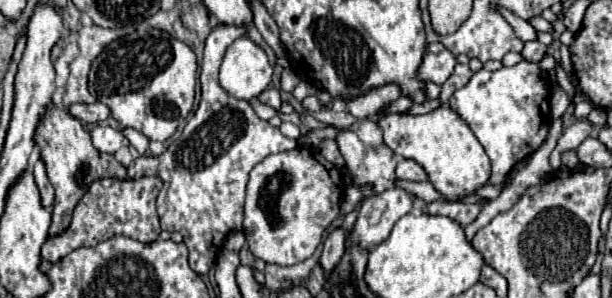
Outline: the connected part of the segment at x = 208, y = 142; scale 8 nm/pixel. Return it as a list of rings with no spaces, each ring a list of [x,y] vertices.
[[[220,24],[206,38],[200,82],[202,98],[194,116],[188,120],[182,136],[174,140],[164,154],[156,158],[140,156],[128,166],[128,178],[158,176],[164,180],[162,194],[156,200],[162,230],[180,232],[190,252],[190,268],[196,274],[208,274],[214,266],[216,254],[222,250],[224,240],[230,232],[242,230],[242,210],[246,196],[246,182],[250,170],[270,154],[282,150],[294,150],[298,144],[256,116],[250,102],[230,98],[218,84],[218,68],[226,48],[240,36],[244,28]]]

